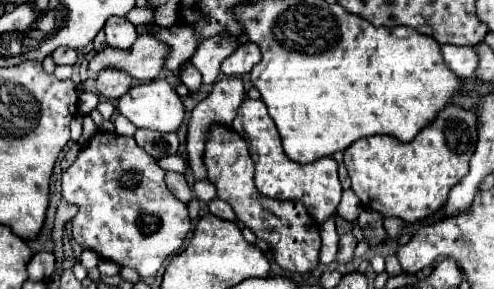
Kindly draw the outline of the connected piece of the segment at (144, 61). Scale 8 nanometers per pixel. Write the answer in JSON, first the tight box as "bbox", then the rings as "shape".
{"bbox":[89,33,163,81],"shape":[[[145,33],[129,49],[107,45],[89,61],[89,69],[93,73],[99,73],[103,69],[119,69],[137,81],[153,81],[163,69],[163,57],[163,43]]]}

